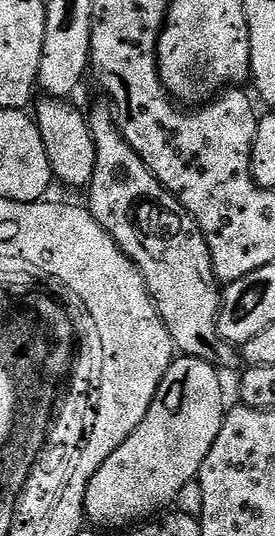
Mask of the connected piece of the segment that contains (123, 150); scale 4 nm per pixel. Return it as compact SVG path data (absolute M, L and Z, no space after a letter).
M108 102L88 112L89 128L95 141L95 173L87 188L87 209L137 267L146 283L158 315L182 356L202 359L224 369L239 363L239 351L226 343L217 328L222 288L213 272L205 234L189 211L147 169L117 129Z

